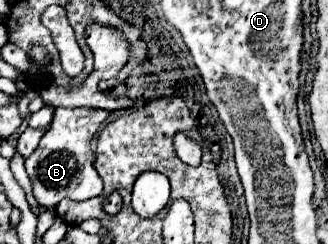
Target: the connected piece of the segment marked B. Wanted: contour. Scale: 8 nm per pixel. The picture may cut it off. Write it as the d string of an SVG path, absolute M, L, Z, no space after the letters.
M57 108L55 110L47 134L41 138L35 152L29 158L25 158L25 168L33 184L35 200L43 208L57 206L63 198L87 200L103 192L103 180L93 168L91 140L107 116L109 110L101 110L101 108Z

